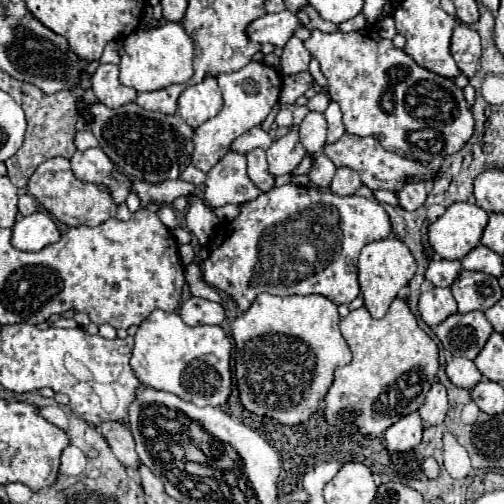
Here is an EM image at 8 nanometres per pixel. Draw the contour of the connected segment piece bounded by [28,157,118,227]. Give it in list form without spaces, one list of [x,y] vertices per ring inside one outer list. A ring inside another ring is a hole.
[[[52,157],[52,159],[44,161],[40,167],[36,167],[36,171],[32,173],[32,177],[28,181],[28,193],[32,197],[36,197],[50,215],[54,215],[58,221],[62,221],[68,227],[79,225],[96,227],[96,225],[116,217],[116,211],[118,211],[118,205],[114,203],[114,199],[108,191],[104,191],[92,183],[82,183],[82,181],[74,179],[70,161],[64,157]]]

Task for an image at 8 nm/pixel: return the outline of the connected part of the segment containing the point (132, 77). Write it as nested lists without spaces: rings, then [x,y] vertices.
[[[164,23],[156,29],[138,29],[124,41],[124,55],[120,61],[120,83],[126,87],[134,87],[136,91],[158,91],[172,83],[186,83],[194,75],[192,59],[194,59],[194,43],[180,23]]]

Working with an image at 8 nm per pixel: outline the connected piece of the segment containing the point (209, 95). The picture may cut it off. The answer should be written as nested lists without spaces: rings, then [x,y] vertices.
[[[212,75],[204,77],[196,85],[186,87],[178,99],[178,113],[190,127],[198,127],[200,123],[212,119],[220,109],[222,95],[216,77]]]

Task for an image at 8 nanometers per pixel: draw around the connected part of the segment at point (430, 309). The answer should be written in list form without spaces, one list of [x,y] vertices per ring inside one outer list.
[[[432,287],[430,291],[424,291],[420,295],[418,311],[420,311],[420,319],[428,327],[436,327],[446,317],[450,317],[452,313],[456,313],[456,301],[454,301],[450,289]]]

